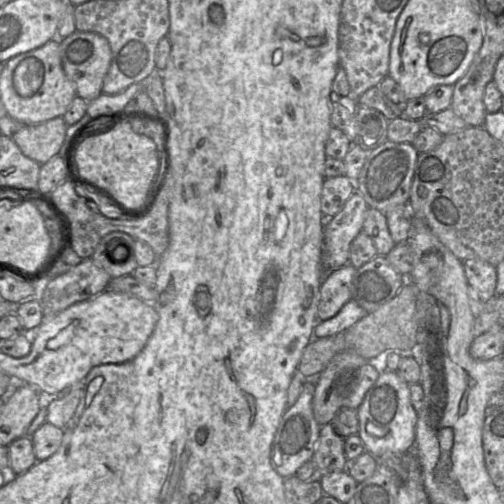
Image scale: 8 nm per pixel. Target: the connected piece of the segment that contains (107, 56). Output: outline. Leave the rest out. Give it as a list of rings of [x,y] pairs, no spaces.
[[[75,31],[60,43],[62,67],[75,84],[77,96],[90,102],[102,94],[104,78],[109,70],[112,52],[108,40],[94,32]]]

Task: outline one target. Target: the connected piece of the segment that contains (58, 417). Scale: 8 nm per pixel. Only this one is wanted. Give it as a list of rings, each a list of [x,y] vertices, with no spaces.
[[[83,383],[74,385],[60,395],[48,399],[46,421],[64,429],[75,414],[83,396]]]

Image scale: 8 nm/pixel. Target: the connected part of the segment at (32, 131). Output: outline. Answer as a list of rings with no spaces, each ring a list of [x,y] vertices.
[[[55,117],[43,123],[24,125],[11,138],[26,157],[42,165],[59,154],[67,127],[63,117]]]

